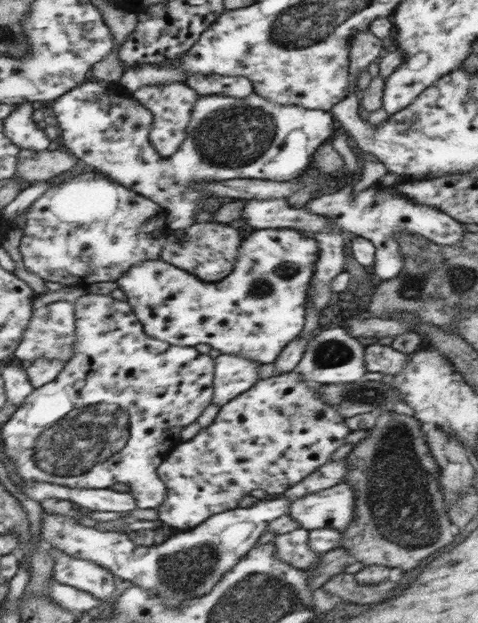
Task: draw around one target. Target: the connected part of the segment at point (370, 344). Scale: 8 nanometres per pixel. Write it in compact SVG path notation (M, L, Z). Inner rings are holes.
M366 341L367 360L369 372L382 372L385 374L399 374L405 370L407 359L404 353L398 352L389 345L381 345L374 341Z

